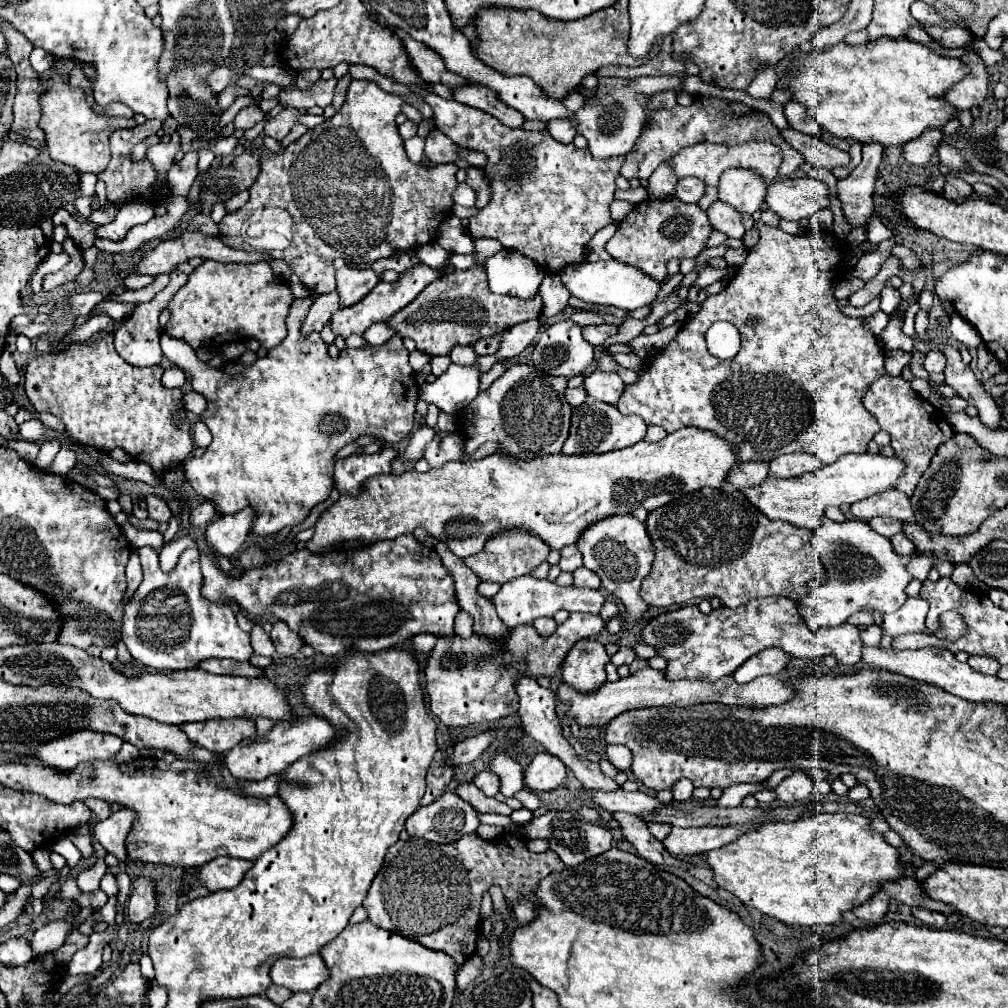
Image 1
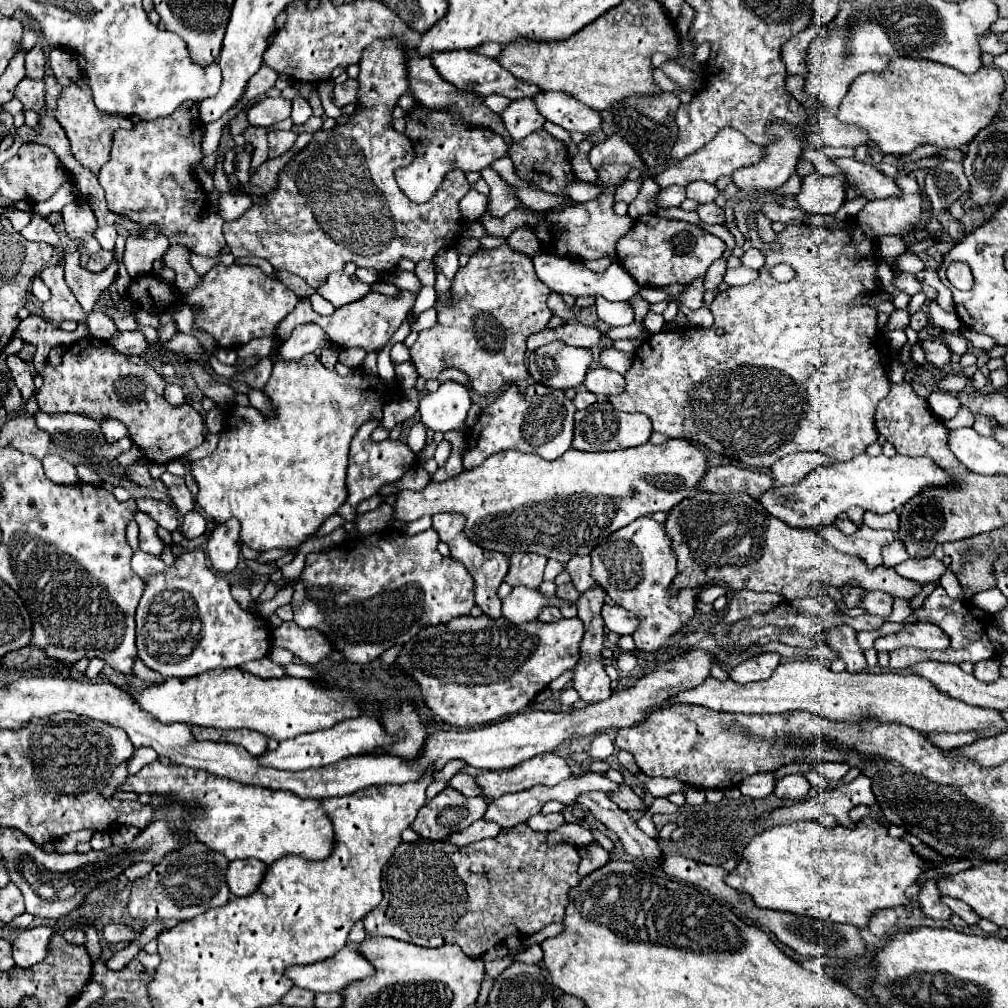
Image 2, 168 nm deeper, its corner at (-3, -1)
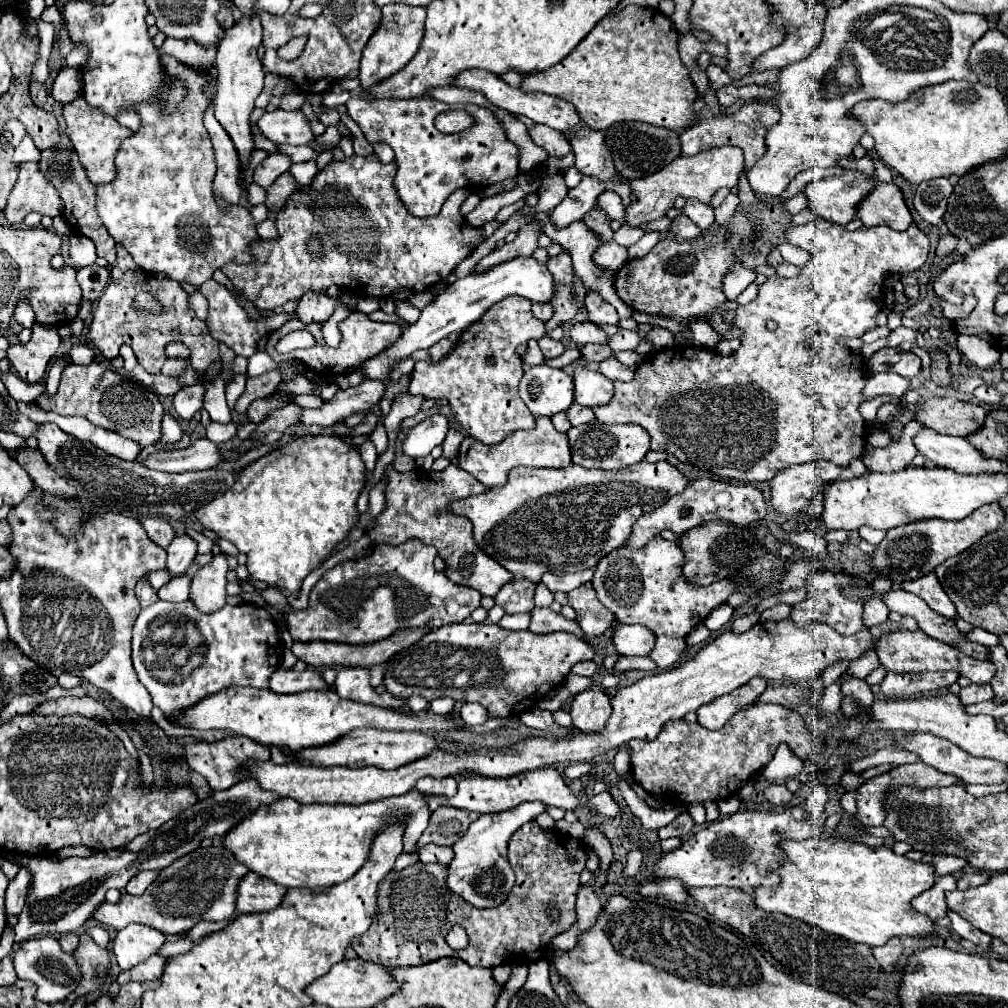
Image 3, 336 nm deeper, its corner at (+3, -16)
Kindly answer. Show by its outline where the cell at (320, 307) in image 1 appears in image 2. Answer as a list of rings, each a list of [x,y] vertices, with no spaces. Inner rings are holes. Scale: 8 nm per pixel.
[[[299,325],[295,333],[289,337],[289,341],[283,341],[279,345],[277,357],[283,361],[297,361],[307,353],[319,353],[327,345],[327,335],[319,325]]]

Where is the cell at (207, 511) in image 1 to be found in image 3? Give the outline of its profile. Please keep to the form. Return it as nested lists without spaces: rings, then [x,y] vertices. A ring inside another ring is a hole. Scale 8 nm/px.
[[[175,536],[173,542],[167,548],[167,570],[171,570],[173,576],[185,574],[191,566],[193,558],[197,554],[197,542],[189,536]]]

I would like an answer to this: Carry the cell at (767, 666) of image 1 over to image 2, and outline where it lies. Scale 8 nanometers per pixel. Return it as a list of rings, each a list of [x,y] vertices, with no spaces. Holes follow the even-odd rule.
[[[761,653],[759,657],[751,657],[743,663],[739,663],[731,673],[729,677],[735,681],[735,683],[749,683],[749,681],[759,681],[759,679],[767,679],[775,667],[779,665],[781,661],[781,655],[779,653]]]

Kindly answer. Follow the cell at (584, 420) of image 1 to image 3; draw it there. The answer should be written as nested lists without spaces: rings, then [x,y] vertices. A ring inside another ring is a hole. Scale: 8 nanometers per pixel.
[[[601,422],[581,424],[571,428],[567,436],[571,444],[573,464],[579,464],[583,468],[603,468],[603,470],[625,468],[641,462],[649,450],[649,434],[637,424],[619,424],[619,426],[601,424]]]

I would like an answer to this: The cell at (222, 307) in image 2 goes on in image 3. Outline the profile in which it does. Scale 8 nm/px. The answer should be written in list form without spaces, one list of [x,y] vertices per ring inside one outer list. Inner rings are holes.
[[[209,280],[201,286],[201,292],[203,296],[207,298],[209,302],[209,314],[207,314],[207,326],[209,326],[209,332],[213,336],[213,340],[217,340],[219,344],[225,344],[229,346],[237,356],[253,356],[257,352],[257,344],[261,338],[265,338],[269,332],[275,332],[279,330],[291,316],[261,316],[261,318],[253,318],[249,316],[249,312],[245,312],[245,308],[239,304],[239,300],[219,282],[215,280]]]

